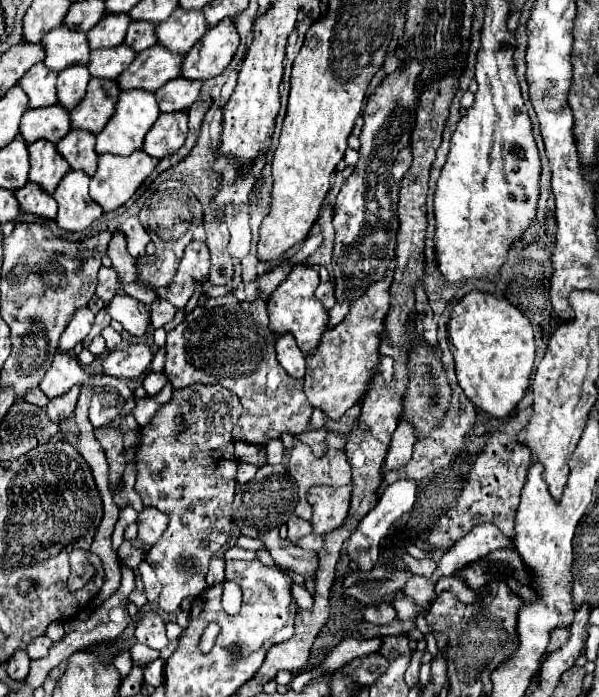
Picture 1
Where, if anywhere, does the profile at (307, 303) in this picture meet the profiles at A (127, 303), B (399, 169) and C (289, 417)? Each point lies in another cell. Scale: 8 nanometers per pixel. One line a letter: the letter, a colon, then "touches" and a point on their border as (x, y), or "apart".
A: apart
B: apart
C: touches (268, 319)

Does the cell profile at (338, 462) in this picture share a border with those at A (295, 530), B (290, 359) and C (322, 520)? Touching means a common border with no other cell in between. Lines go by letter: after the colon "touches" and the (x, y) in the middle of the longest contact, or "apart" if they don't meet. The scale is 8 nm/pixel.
A: touches (301, 517)
B: apart
C: touches (324, 485)

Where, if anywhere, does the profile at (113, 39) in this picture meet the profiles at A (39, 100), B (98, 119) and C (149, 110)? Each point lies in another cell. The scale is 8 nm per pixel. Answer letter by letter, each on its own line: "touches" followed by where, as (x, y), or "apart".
A: apart
B: apart
C: apart

